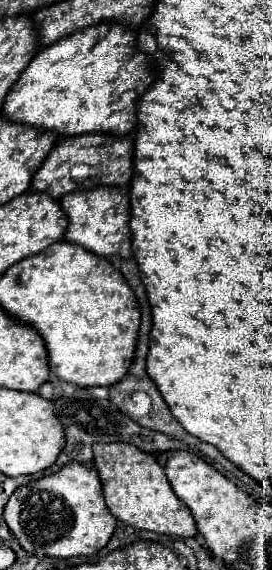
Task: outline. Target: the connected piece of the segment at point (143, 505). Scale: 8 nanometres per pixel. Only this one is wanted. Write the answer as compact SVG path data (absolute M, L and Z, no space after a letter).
M113 442L113 444L95 444L95 468L103 484L103 496L109 512L139 530L151 530L157 534L169 536L195 536L195 520L189 508L175 496L163 468L157 464L155 456L145 454L133 444Z

